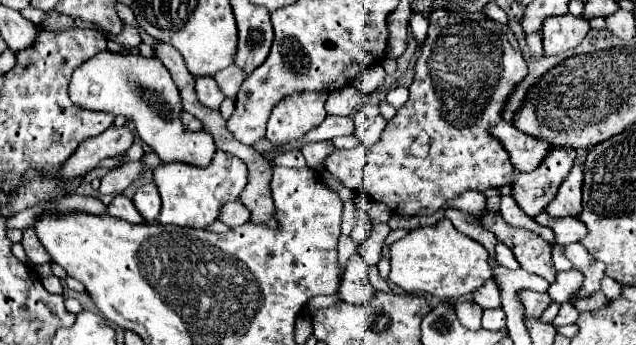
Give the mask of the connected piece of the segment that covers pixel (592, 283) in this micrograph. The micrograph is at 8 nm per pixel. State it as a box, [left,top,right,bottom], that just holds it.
[573,262,605,298]

